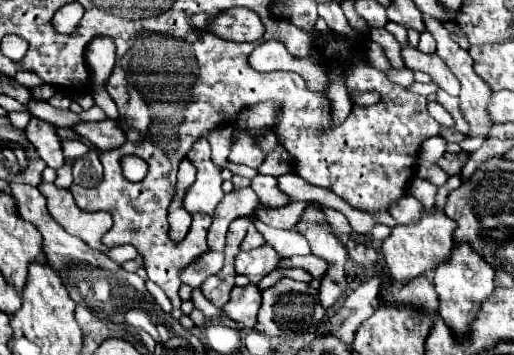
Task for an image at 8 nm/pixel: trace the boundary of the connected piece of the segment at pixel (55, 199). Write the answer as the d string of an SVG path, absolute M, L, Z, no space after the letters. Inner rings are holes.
M43 182L39 184L39 192L45 196L49 214L55 218L55 222L59 222L73 236L85 240L91 248L105 250L101 238L113 224L107 212L83 212L81 208L77 208L71 192L65 188L57 188L55 184Z

